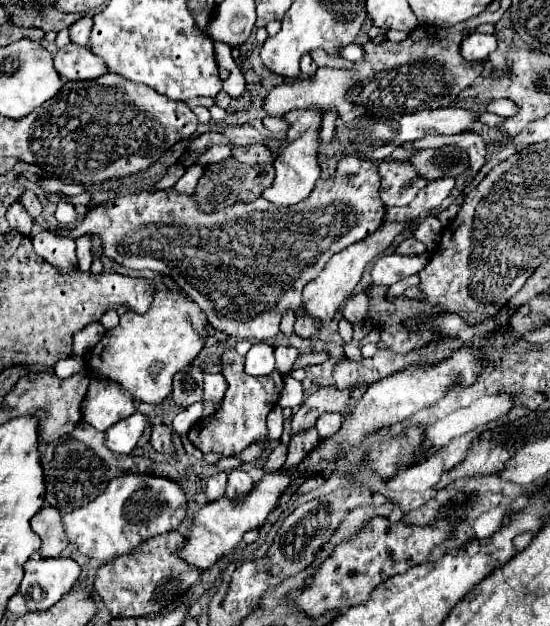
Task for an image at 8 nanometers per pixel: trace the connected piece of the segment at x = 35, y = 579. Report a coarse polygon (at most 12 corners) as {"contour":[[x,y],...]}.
{"contour":[[30,558],[18,594],[48,610],[74,586],[72,558]]}

